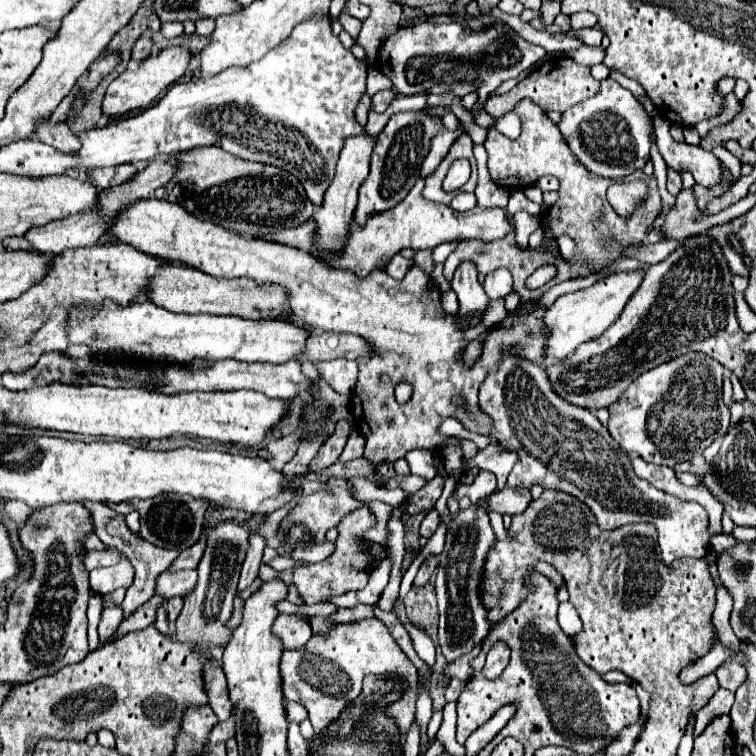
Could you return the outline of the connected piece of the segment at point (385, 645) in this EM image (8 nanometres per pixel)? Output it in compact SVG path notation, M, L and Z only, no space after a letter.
M361 620L351 624L337 624L325 634L313 634L301 650L283 650L281 658L281 688L287 700L299 702L307 708L309 720L317 734L333 736L337 730L333 722L347 710L347 706L361 694L361 682L367 674L375 676L405 676L409 682L407 694L387 708L387 714L397 720L401 734L409 730L415 720L417 702L417 668L403 654L391 638L385 624L379 620Z

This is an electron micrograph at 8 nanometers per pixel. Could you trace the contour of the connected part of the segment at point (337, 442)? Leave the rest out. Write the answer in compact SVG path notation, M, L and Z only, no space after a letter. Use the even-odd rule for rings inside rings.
M341 420L341 422L337 424L337 432L335 432L329 440L325 440L325 444L323 444L321 450L319 450L319 454L317 454L317 456L313 458L313 462L309 464L309 470L313 472L313 470L321 470L321 468L331 466L331 464L341 456L341 450L343 450L343 446L345 446L345 442L347 442L349 432L351 432L351 422Z

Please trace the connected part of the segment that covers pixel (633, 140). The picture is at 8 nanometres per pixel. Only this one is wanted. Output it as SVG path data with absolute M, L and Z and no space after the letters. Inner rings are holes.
M611 78L601 82L601 92L597 96L565 110L557 122L557 128L577 160L597 176L623 178L637 168L643 168L649 160L653 142L651 118L643 110L641 102Z

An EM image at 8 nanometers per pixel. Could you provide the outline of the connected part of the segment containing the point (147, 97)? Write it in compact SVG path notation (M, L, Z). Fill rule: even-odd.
M165 48L157 56L149 56L139 66L139 70L123 72L105 90L105 98L103 98L103 106L101 106L103 114L109 118L121 118L129 112L149 108L167 86L181 80L181 76L185 74L185 70L189 66L189 60L191 60L191 54L187 48Z

